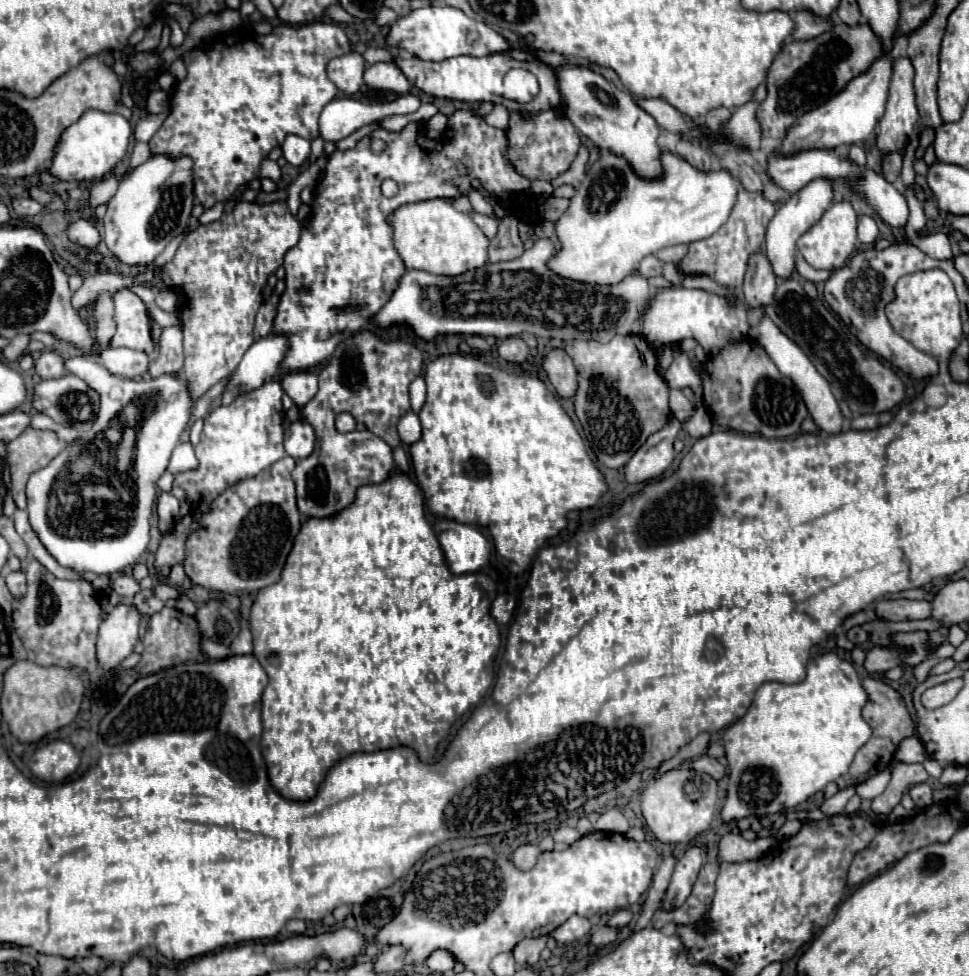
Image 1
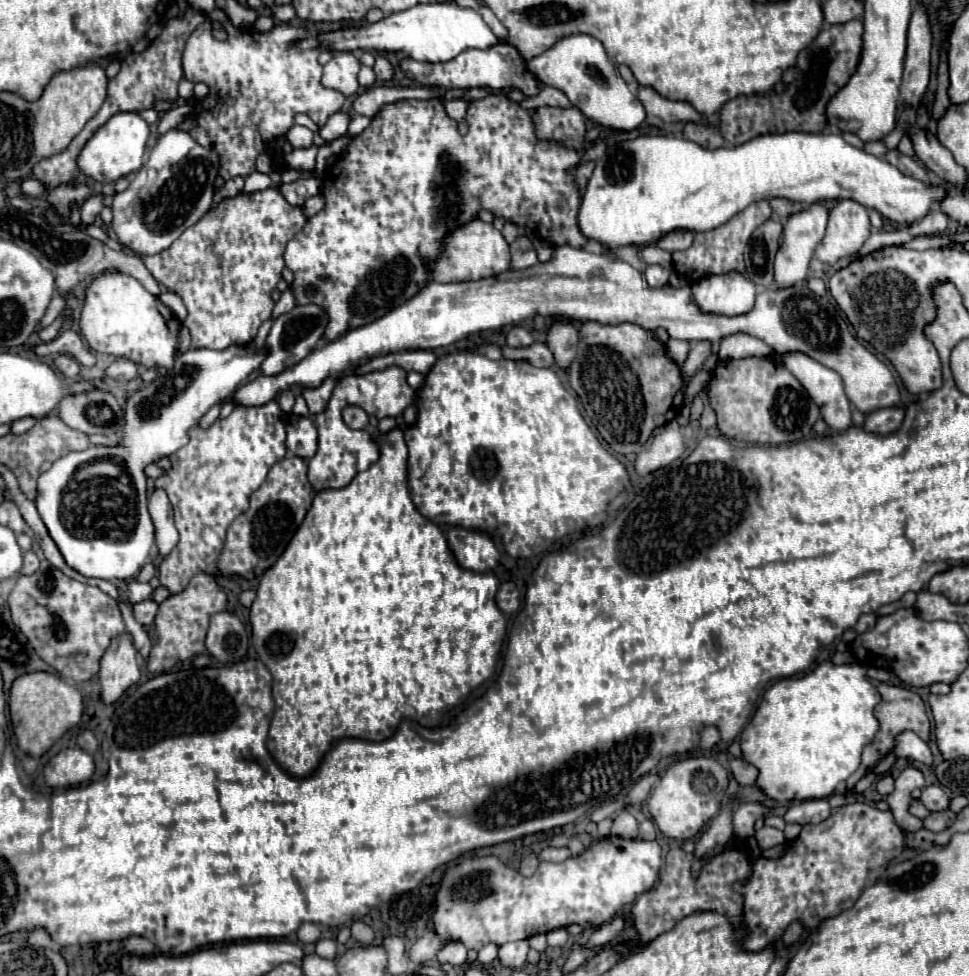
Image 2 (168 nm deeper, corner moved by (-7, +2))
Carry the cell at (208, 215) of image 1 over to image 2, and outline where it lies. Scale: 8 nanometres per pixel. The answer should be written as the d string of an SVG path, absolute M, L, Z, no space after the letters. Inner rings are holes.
M259 171L251 173L247 179L245 179L245 187L243 187L243 193L255 193L255 191L261 191L261 189L267 189L267 185L271 183L269 175L263 175Z

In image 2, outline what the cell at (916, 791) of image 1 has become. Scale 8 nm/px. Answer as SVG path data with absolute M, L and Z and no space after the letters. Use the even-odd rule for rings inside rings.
M929 785L921 789L921 801L929 811L945 811L949 807L949 797L939 785Z

